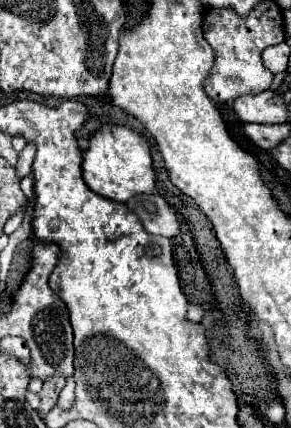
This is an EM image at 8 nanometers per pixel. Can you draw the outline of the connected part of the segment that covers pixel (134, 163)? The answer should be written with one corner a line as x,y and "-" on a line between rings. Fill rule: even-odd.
104,123
90,137
90,145
84,151
82,177
94,193
120,203
126,203
136,193
152,193
156,185
156,177
152,169
150,145
142,135
138,135
134,129
126,125

